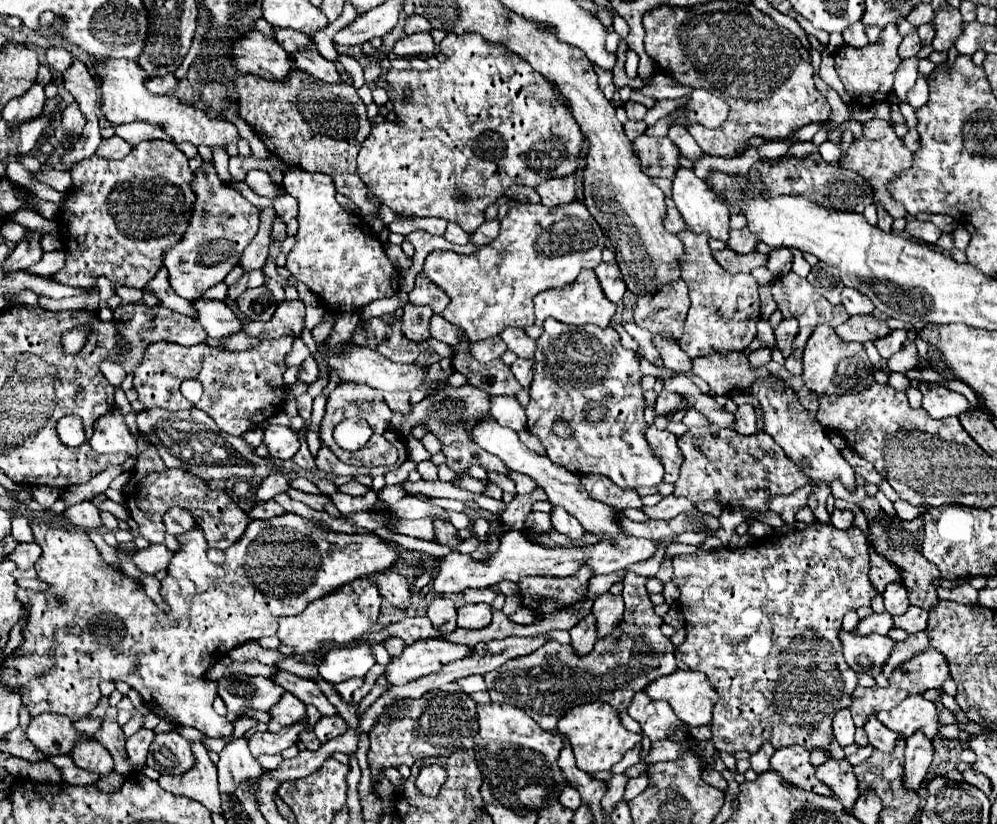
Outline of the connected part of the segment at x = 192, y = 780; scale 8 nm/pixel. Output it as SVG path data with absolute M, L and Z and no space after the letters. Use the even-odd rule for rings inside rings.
M191 743L191 749L195 757L193 767L181 775L161 775L159 785L173 795L195 799L205 807L219 805L217 767L209 759L209 753L201 743Z

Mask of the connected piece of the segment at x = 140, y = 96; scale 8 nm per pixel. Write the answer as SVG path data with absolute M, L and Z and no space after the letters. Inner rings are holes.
M113 59L113 61L97 61L95 65L97 73L103 77L101 93L103 103L101 111L113 125L123 125L131 121L147 121L147 123L159 123L167 135L173 137L175 143L193 143L195 147L207 145L207 147L227 147L239 143L239 131L231 121L213 121L209 119L201 109L195 109L191 105L185 105L177 97L167 95L153 95L143 87L143 79L147 77L137 61L129 59Z

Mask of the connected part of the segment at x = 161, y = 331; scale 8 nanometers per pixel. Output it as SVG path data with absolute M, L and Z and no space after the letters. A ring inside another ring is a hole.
M145 303L119 305L113 311L113 325L115 325L117 333L127 341L129 349L123 355L115 353L115 349L113 349L109 353L109 357L111 357L111 361L121 365L125 369L125 373L133 373L137 369L147 345L153 341L173 341L179 345L197 345L197 343L203 343L207 337L205 329L201 329L201 325L197 325L191 317L185 317L185 315L165 309L165 307L147 307Z

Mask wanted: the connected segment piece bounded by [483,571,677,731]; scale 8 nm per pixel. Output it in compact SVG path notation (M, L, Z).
M633 571L623 579L623 599L625 599L625 619L615 627L611 635L597 641L593 651L585 657L577 657L569 645L557 641L547 641L541 649L509 659L499 669L485 673L485 685L497 703L509 703L529 713L545 729L555 731L559 717L569 709L589 703L605 701L615 713L627 713L629 703L635 693L643 691L649 683L659 677L677 671L675 647L661 633L661 619L655 615L645 581L649 577L637 575Z

